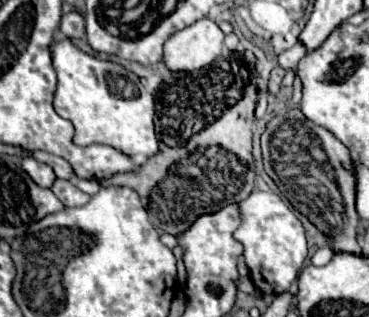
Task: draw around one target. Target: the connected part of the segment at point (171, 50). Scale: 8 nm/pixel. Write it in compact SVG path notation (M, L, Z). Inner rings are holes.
M204 18L174 32L164 44L164 64L170 72L194 72L210 66L222 50L224 34L216 22Z

